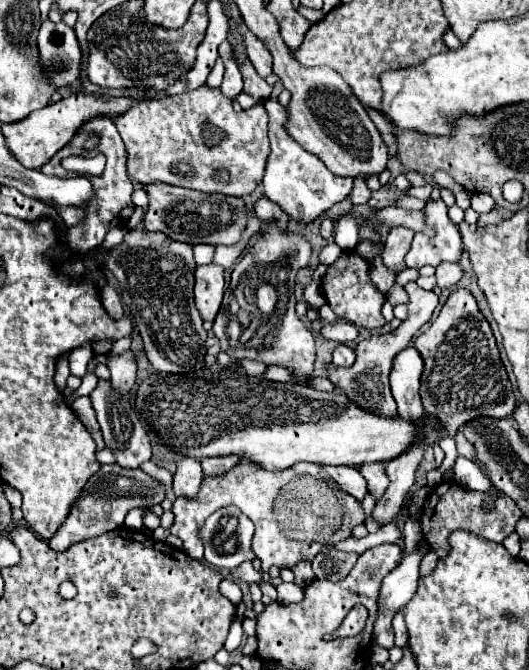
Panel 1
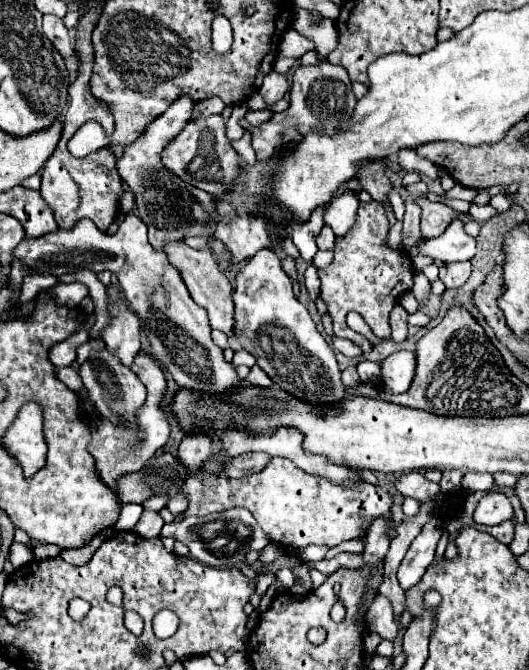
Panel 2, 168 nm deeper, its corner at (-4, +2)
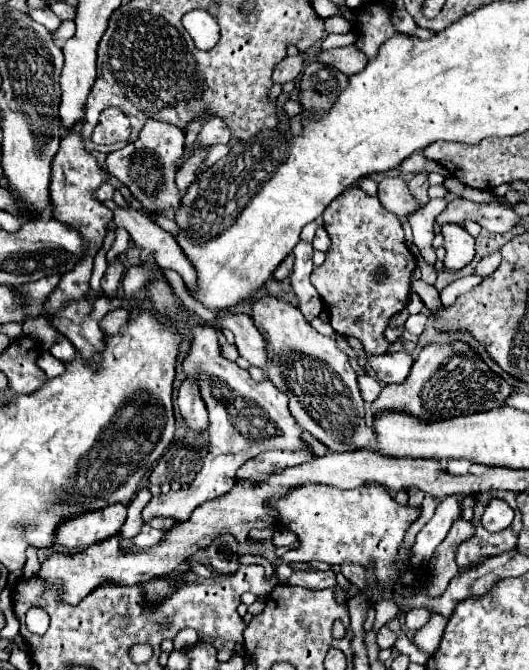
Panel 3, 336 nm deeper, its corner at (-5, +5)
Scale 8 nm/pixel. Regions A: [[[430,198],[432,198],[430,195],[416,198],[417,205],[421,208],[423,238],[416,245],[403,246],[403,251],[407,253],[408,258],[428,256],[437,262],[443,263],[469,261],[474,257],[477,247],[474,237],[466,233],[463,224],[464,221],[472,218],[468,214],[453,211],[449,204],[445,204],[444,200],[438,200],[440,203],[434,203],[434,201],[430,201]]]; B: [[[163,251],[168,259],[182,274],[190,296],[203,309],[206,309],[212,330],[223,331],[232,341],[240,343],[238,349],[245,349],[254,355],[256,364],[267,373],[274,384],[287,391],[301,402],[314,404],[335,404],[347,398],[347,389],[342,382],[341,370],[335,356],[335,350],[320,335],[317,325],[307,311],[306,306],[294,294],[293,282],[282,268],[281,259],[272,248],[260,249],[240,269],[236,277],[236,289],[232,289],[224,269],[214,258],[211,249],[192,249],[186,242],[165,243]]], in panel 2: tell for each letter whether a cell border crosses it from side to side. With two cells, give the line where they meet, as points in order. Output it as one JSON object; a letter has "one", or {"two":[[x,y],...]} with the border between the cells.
{"A":{"two":[[463,221],[455,218],[439,235],[423,238]]},"B":{"two":[[233,289],[233,314],[232,338]]}}

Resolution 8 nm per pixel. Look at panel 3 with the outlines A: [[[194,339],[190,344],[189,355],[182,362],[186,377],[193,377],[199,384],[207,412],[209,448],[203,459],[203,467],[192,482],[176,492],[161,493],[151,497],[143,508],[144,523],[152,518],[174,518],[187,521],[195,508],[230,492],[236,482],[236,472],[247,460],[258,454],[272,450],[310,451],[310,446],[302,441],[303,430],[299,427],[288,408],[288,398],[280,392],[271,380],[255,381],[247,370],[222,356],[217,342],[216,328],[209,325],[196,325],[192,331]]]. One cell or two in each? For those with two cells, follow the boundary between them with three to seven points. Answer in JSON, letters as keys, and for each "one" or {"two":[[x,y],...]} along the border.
{"A":"one"}

